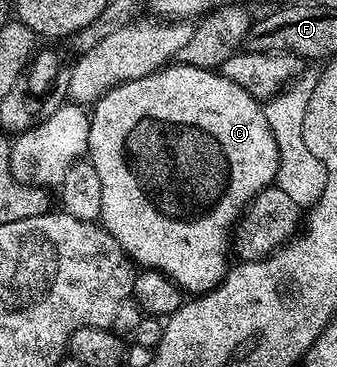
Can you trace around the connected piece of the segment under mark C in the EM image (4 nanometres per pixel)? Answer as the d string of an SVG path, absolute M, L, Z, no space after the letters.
M178 61L163 67L160 71L154 71L148 77L140 77L136 81L128 81L121 83L119 87L113 87L103 99L93 104L89 120L88 160L95 167L96 176L100 179L100 226L116 240L127 259L133 261L139 268L159 271L186 293L211 291L226 275L228 264L231 262L229 259L232 259L232 232L242 212L245 211L246 204L258 192L271 186L278 177L276 137L272 137L272 129L268 129L263 104L248 93L244 93L240 85L228 81L228 77L224 77L217 70L196 69Z

